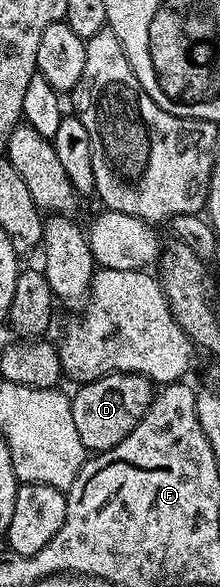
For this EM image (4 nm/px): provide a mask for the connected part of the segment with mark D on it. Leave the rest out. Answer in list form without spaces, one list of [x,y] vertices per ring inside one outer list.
[[[108,373],[106,377],[84,382],[78,389],[81,390],[77,394],[74,392],[71,397],[71,415],[75,419],[75,431],[79,431],[79,439],[83,439],[83,447],[94,454],[106,453],[108,449],[127,439],[127,435],[143,419],[155,396],[154,382],[137,373]]]

